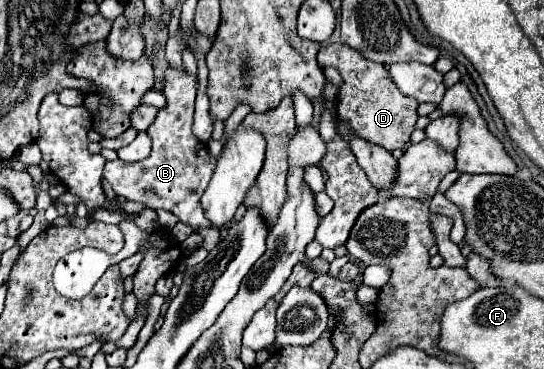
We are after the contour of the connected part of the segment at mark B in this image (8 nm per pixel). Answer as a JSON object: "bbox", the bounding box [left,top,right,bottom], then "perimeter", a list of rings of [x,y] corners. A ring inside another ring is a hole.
{"bbox":[103,66,219,230],"perimeter":[[[169,66],[165,70],[163,96],[167,100],[165,108],[157,112],[155,122],[147,128],[149,138],[153,140],[151,156],[139,162],[113,160],[103,168],[103,178],[111,184],[117,196],[123,196],[133,202],[145,204],[151,210],[169,210],[181,222],[189,224],[193,230],[207,228],[209,222],[201,210],[201,194],[205,192],[211,174],[219,156],[213,156],[205,142],[193,134],[193,106],[197,94],[197,76],[187,70],[177,70]]]}

